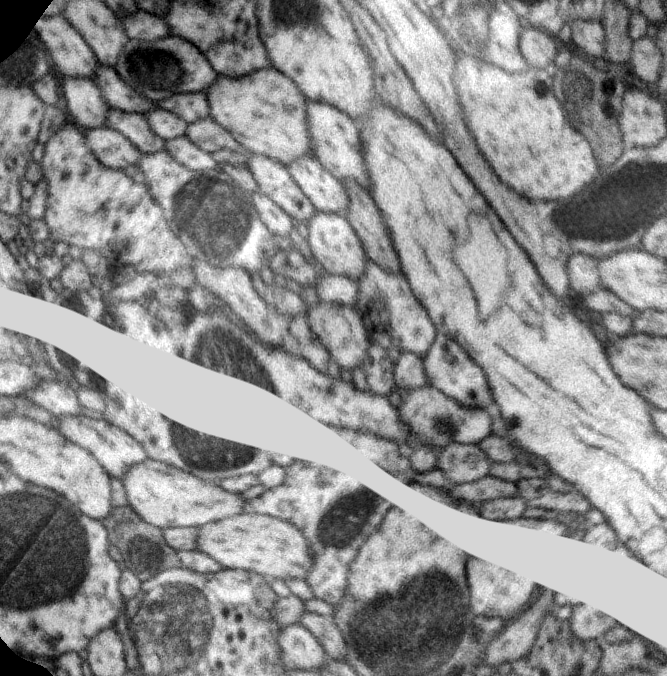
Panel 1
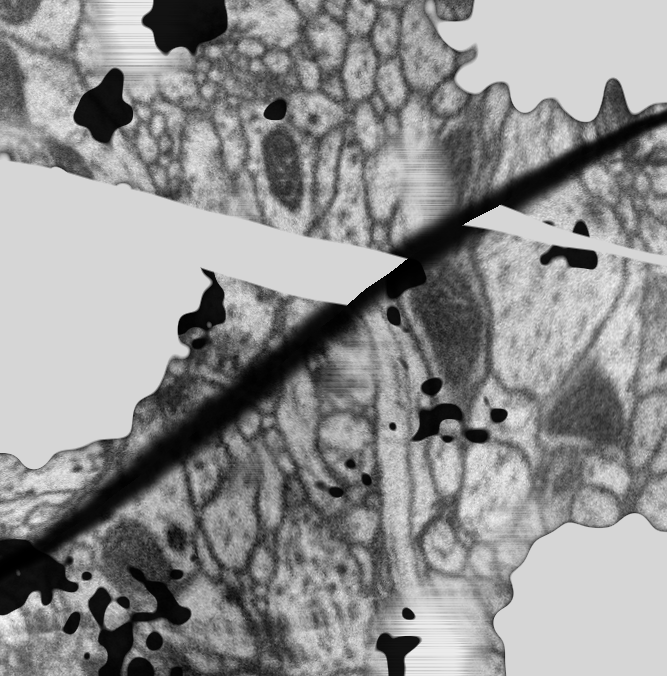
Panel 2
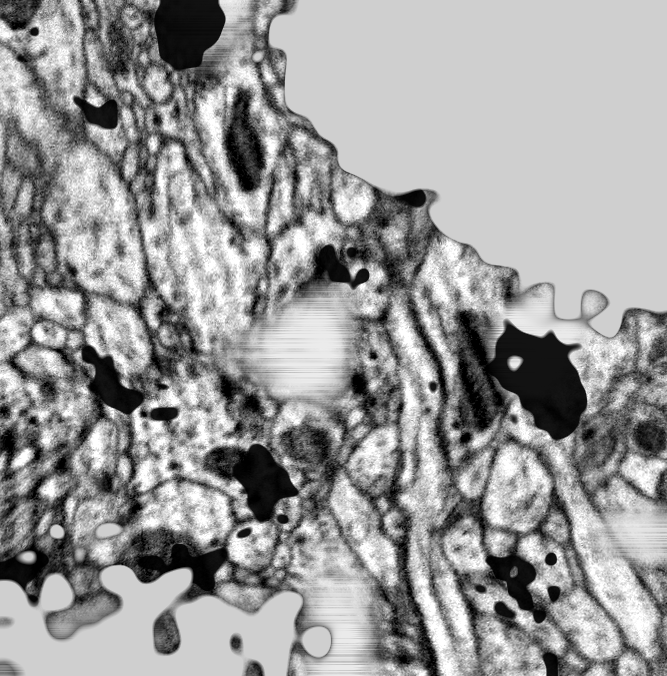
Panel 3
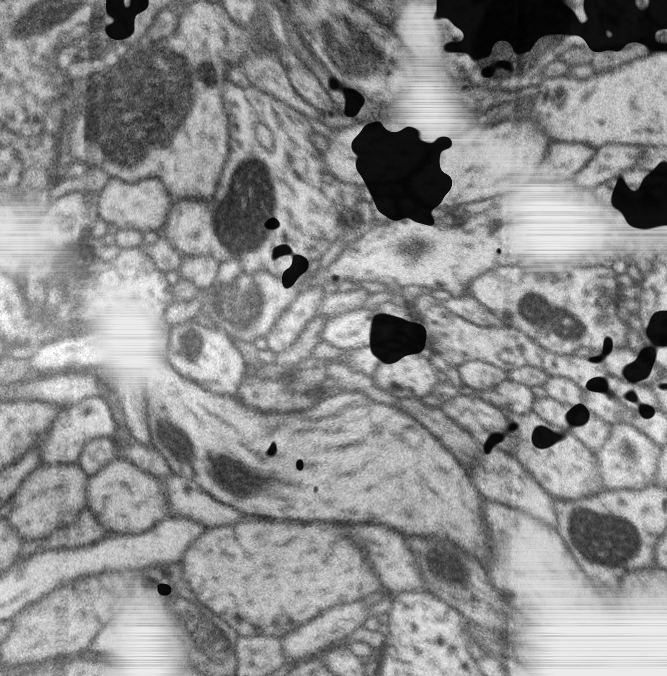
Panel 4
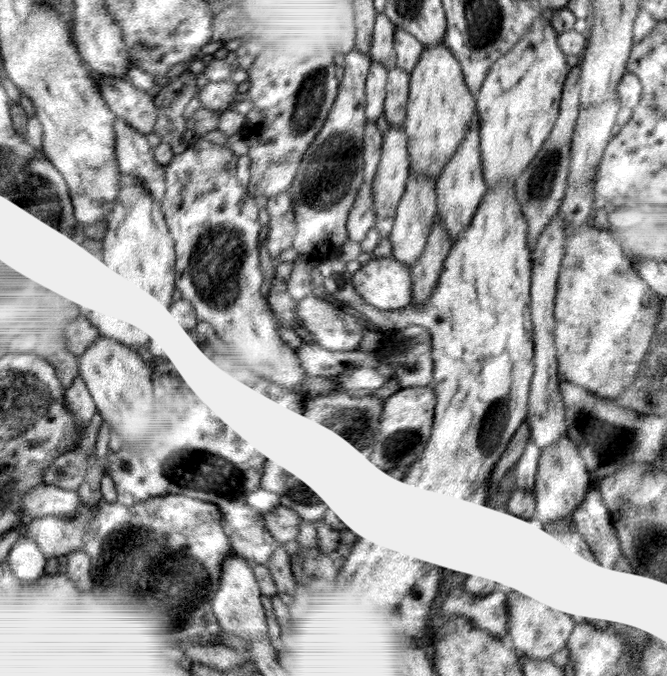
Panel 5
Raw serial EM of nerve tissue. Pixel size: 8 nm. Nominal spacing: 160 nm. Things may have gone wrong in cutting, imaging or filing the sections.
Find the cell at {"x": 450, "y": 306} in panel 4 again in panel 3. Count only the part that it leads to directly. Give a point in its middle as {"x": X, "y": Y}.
{"x": 281, "y": 206}

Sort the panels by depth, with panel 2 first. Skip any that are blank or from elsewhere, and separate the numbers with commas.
2, 3, 4, 5, 1

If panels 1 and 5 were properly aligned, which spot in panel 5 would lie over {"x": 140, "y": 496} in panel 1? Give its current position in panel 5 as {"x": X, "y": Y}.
{"x": 130, "y": 251}

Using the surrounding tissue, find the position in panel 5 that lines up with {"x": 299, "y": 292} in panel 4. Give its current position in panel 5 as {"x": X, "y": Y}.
{"x": 296, "y": 373}

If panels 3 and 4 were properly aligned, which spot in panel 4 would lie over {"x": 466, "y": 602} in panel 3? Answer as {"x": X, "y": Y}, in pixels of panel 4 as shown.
{"x": 48, "y": 407}

